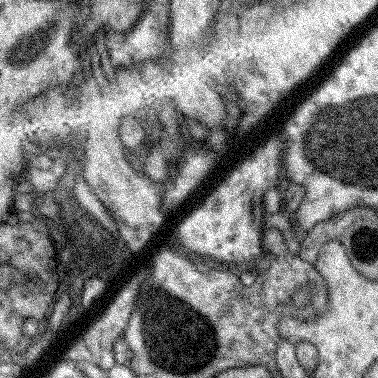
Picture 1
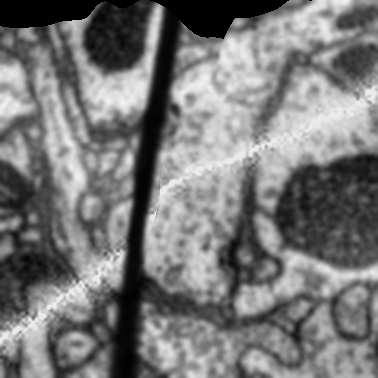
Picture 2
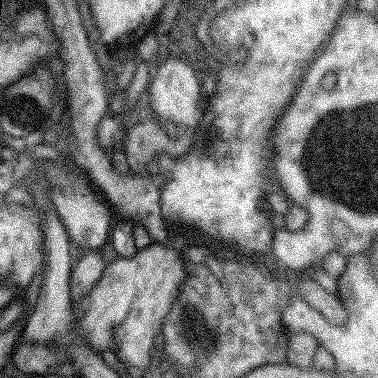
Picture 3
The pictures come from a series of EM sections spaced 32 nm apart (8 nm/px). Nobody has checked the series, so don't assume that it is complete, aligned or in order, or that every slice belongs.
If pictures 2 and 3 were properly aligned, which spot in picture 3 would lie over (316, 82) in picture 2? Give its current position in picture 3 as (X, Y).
(365, 24)

